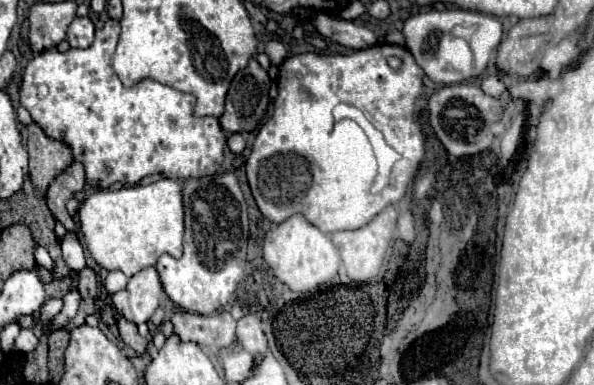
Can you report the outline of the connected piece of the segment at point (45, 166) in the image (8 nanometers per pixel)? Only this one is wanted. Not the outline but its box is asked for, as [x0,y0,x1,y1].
[23,123,71,197]

